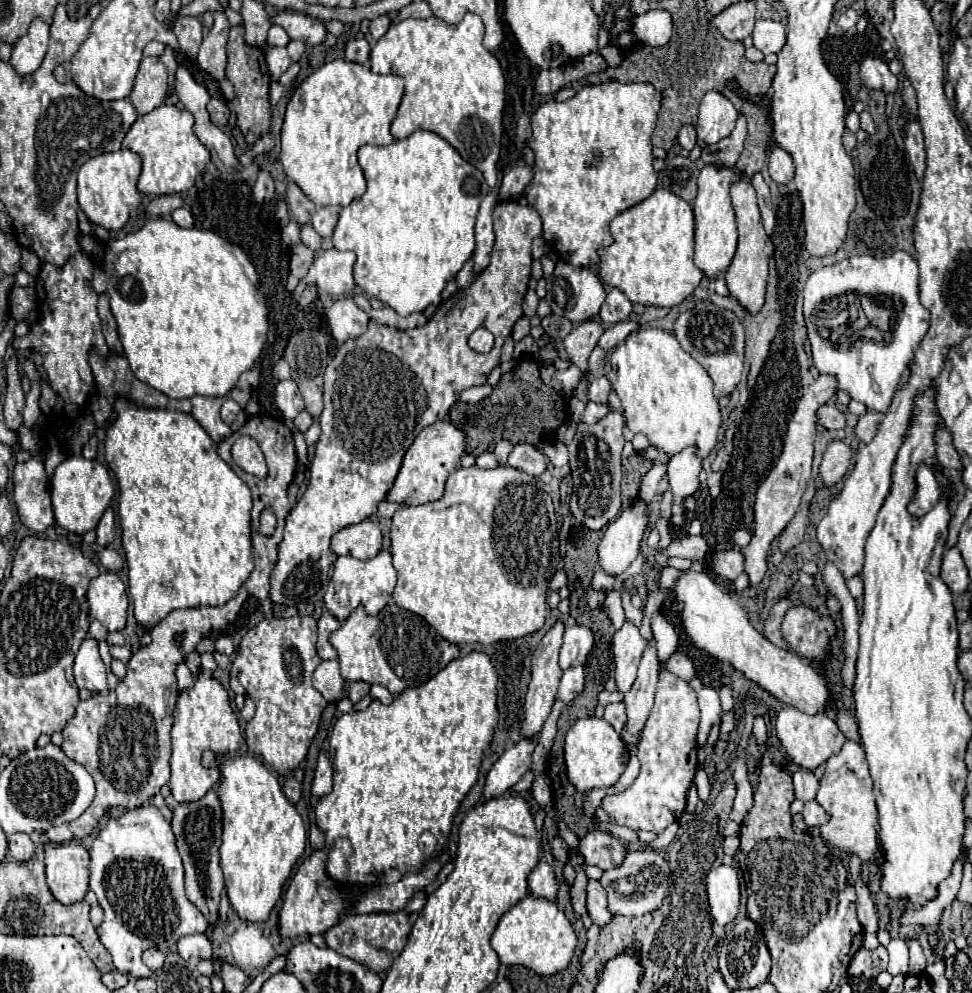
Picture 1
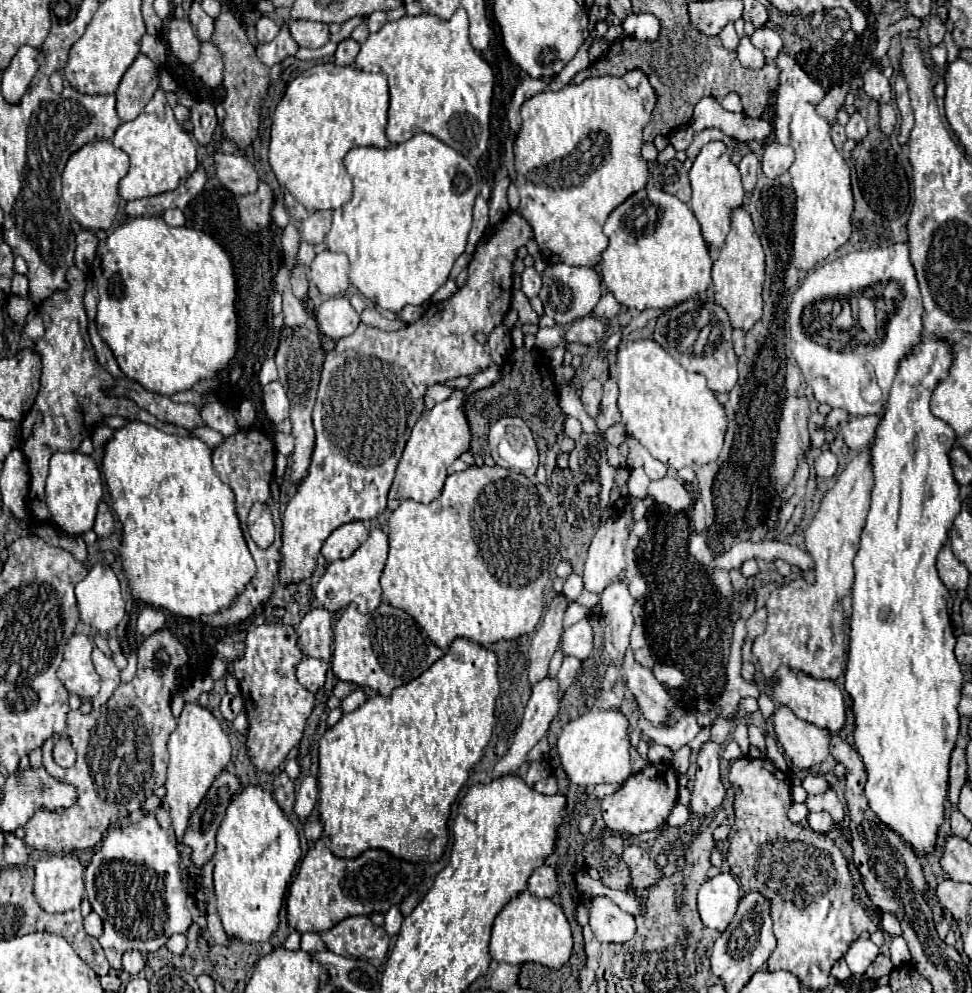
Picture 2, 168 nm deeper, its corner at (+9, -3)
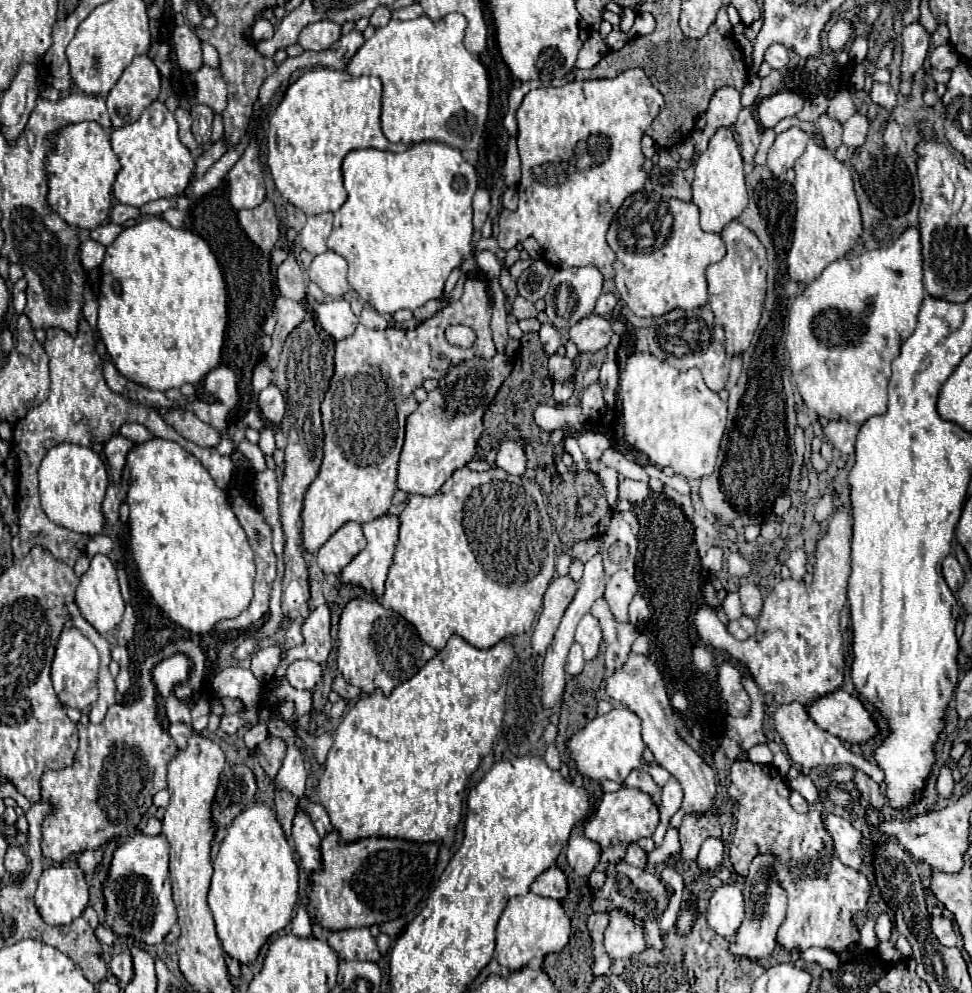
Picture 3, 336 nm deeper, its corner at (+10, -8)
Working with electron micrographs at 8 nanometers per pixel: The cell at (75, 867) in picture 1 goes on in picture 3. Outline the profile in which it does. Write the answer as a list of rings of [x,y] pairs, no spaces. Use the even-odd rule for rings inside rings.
[[[66,866],[44,870],[34,894],[36,908],[50,926],[64,926],[76,920],[88,906],[88,898],[84,872]]]

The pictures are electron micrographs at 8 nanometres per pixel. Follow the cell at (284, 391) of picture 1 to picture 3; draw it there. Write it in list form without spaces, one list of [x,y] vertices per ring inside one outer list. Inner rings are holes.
[[[270,384],[268,388],[264,388],[258,396],[258,406],[262,410],[262,416],[268,418],[274,424],[280,424],[286,412],[286,402],[282,392],[278,390],[276,384]]]

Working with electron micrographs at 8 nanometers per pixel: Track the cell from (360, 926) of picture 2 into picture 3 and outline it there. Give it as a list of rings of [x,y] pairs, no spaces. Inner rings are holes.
[[[348,928],[328,932],[326,938],[342,960],[370,960],[370,962],[380,960],[376,940],[372,938],[368,928]]]

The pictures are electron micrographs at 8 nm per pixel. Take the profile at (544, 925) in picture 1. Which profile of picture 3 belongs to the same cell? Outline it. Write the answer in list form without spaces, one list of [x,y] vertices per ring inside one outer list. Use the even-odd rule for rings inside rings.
[[[528,892],[508,900],[496,928],[496,960],[508,970],[524,968],[532,958],[560,952],[570,940],[570,918],[560,902]]]

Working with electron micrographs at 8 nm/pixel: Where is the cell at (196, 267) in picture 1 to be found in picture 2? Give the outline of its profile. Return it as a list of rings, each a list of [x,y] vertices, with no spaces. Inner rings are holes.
[[[137,217],[137,219],[117,227],[107,239],[103,239],[99,243],[91,273],[93,273],[93,277],[97,281],[97,287],[99,287],[99,307],[97,307],[97,319],[95,319],[97,327],[99,327],[99,335],[111,347],[111,351],[113,351],[117,363],[119,363],[119,369],[129,379],[141,383],[147,391],[171,397],[179,391],[193,389],[193,385],[199,383],[201,379],[211,379],[219,371],[227,369],[231,359],[237,355],[237,349],[239,349],[239,321],[237,321],[237,311],[235,311],[235,299],[237,299],[235,271],[233,271],[231,259],[225,253],[225,249],[213,237],[209,237],[207,233],[197,231],[197,229],[189,229],[189,227],[171,227],[161,217]]]

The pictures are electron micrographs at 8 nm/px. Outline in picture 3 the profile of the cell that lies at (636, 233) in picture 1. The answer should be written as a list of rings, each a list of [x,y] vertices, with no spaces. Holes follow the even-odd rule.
[[[634,192],[620,206],[608,230],[608,246],[616,252],[616,288],[636,316],[662,316],[674,308],[694,310],[708,302],[706,268],[722,260],[726,246],[720,234],[700,228],[694,202],[662,198],[656,192]]]

